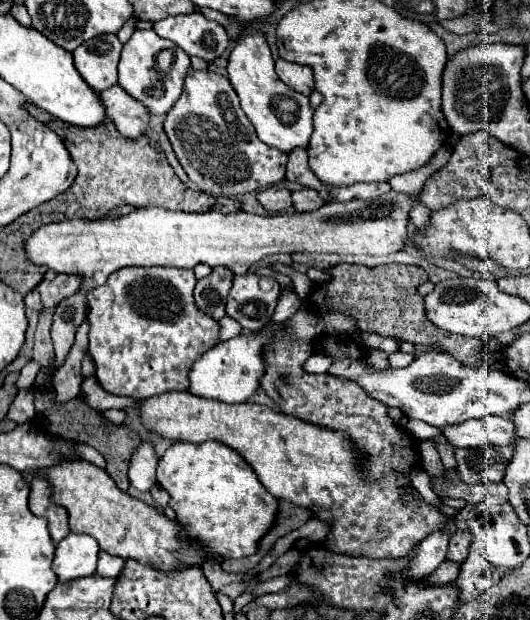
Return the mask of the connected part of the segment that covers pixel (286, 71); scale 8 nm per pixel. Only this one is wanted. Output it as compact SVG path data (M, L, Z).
M277 59L277 75L279 79L291 87L293 91L299 91L303 95L311 95L313 91L313 71L307 65L299 63L287 63L285 59Z

